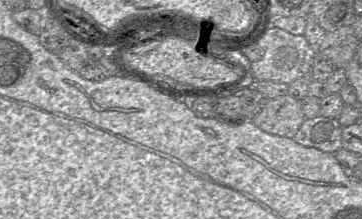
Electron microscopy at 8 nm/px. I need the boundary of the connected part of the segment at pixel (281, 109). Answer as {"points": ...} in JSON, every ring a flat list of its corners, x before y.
{"points":[[287,94,268,99,263,109,252,121,264,132,293,138,305,119,299,100]]}

